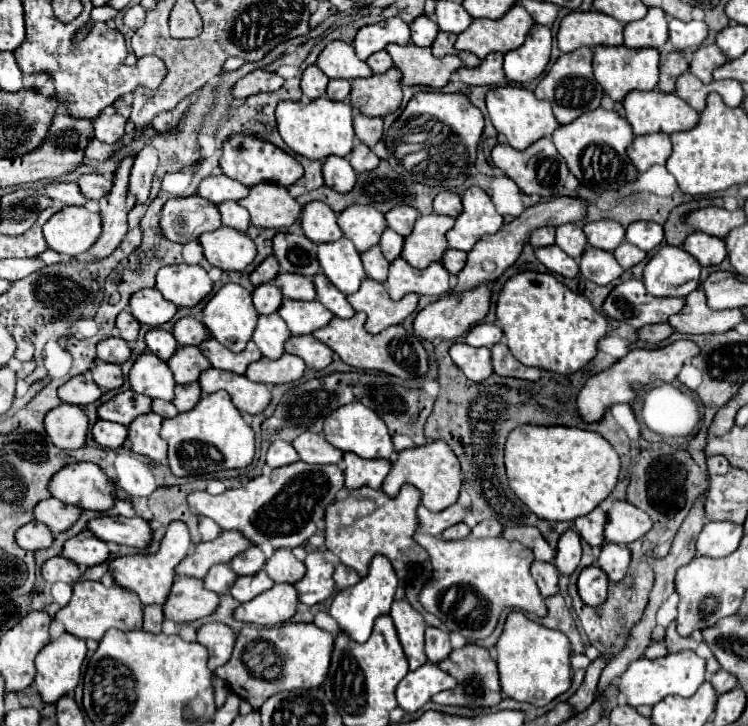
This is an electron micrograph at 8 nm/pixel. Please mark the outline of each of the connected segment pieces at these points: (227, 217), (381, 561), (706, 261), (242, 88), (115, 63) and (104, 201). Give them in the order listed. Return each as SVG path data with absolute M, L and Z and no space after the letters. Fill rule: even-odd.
M223 202L219 204L219 212L223 218L223 226L235 228L239 232L247 232L249 228L249 212L245 208L241 208L237 202Z
M375 556L371 562L371 568L369 568L369 574L359 584L341 590L333 598L333 604L329 606L329 614L339 624L339 630L343 634L347 634L351 640L363 644L371 636L375 618L389 614L391 602L395 598L395 590L397 590L397 576L395 576L391 562L385 560L383 556Z
M693 232L681 248L693 254L701 262L701 266L715 266L727 256L725 242L705 232Z
M255 70L251 74L247 74L245 78L241 78L235 88L233 88L233 98L249 98L253 94L259 92L275 92L283 86L283 78L275 72L267 72L267 70Z
M93 24L83 40L75 44L75 40L69 38L69 50L53 50L53 54L49 54L49 58L41 58L41 62L45 62L45 72L55 84L55 98L65 106L65 114L93 120L103 112L103 108L111 106L123 94L133 92L137 86L145 86L149 90L161 86L167 74L161 58L147 55L136 64L125 66L127 56L126 42L119 32L111 32L105 24Z
M123 158L115 174L111 192L99 200L103 234L95 242L95 246L89 250L89 256L93 260L101 260L113 254L113 250L121 244L127 232L127 182L129 182L131 166L133 166L133 158Z

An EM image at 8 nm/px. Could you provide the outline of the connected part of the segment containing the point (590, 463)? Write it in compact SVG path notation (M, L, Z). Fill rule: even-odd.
M517 426L505 444L511 490L543 520L575 520L595 510L615 488L621 460L597 432L567 426Z

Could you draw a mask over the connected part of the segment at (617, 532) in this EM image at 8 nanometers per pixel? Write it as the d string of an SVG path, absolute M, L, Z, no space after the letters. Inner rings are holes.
M615 500L613 508L607 514L605 526L605 540L613 544L631 544L637 538L645 536L653 526L649 514L639 510L629 502Z

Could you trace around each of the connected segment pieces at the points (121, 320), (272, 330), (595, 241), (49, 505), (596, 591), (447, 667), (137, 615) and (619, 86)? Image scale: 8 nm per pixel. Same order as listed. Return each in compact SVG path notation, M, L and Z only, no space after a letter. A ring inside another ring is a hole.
M123 310L117 318L117 328L119 328L119 336L127 342L135 342L137 334L139 334L139 322L133 318L133 314L129 310Z
M269 314L269 316L259 316L253 342L261 348L263 356L277 360L285 354L285 342L291 338L289 328L285 326L283 318L279 314Z
M597 220L583 226L583 232L593 248L613 252L625 240L625 228L615 220Z
M49 498L35 506L35 520L47 524L53 534L59 534L69 530L79 520L81 512L79 506L69 506L57 498Z
M599 566L583 568L579 574L579 580L577 580L579 596L587 606L597 606L597 604L605 602L607 586L609 586L609 578Z
M467 644L459 650L453 650L449 658L445 658L441 664L441 670L451 674L457 680L457 686L453 690L445 690L437 696L433 696L433 702L443 706L467 706L467 708L489 708L497 706L503 700L499 674L497 674L497 662L491 656L487 648L481 648L477 644Z
M79 580L73 584L71 602L57 612L55 620L65 626L65 632L69 632L77 638L83 638L83 640L87 640L87 638L101 640L109 628L117 628L117 630L141 630L143 628L145 632L157 634L157 632L161 632L163 608L145 606L141 610L141 600L137 598L137 594L131 594L117 584L111 588L105 588L101 582ZM143 612L145 612L145 624L143 624Z
M597 46L593 50L593 72L613 102L623 102L631 90L655 90L659 82L659 52L653 48L631 50L627 46Z

